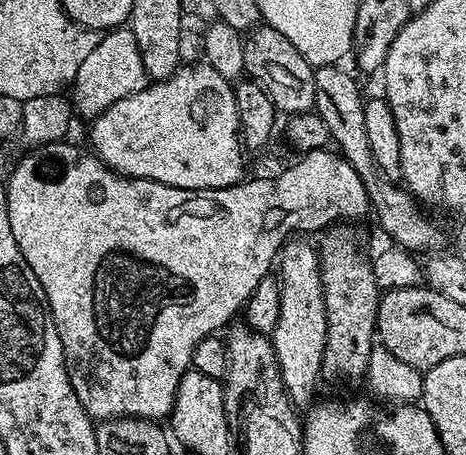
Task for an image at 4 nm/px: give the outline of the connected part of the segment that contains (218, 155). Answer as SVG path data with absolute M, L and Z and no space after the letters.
M206 61L181 65L167 79L151 81L132 95L122 97L90 120L90 150L100 161L128 179L152 179L170 187L205 189L231 187L244 178L243 155L235 88L232 80L221 77Z

